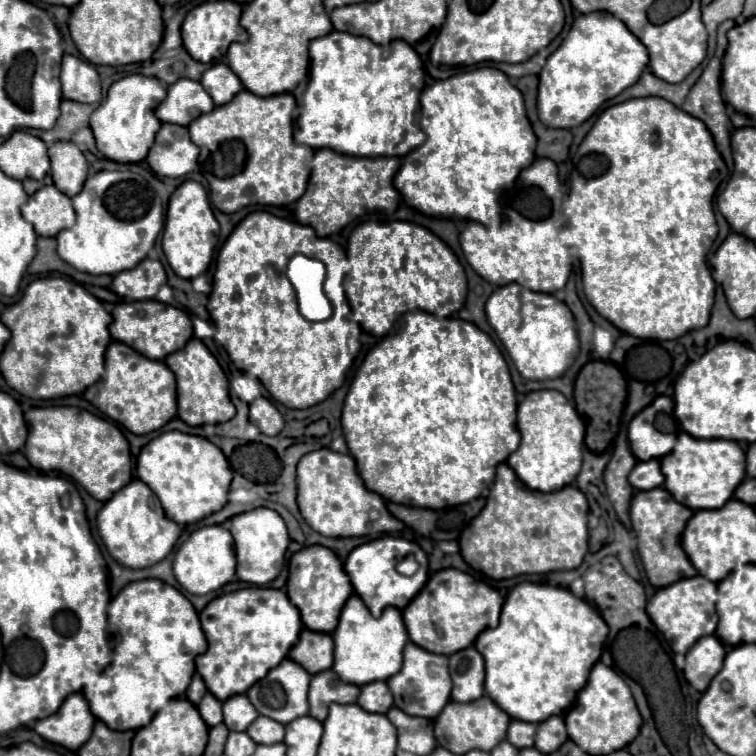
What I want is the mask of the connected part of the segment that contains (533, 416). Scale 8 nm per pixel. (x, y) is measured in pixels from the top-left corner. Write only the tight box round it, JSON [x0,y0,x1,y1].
[507,390,585,492]

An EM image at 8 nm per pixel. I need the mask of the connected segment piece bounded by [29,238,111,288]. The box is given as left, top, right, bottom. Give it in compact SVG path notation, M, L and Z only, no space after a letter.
M37 238L37 256L33 258L31 266L29 266L31 274L43 274L43 272L61 272L69 278L73 278L79 284L93 284L93 286L101 286L101 288L109 288L111 286L111 278L109 276L91 276L91 274L83 274L75 268L71 268L67 262L63 262L57 252L55 252L55 238Z

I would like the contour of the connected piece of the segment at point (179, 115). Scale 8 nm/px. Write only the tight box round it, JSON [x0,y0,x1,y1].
[155,80,215,126]

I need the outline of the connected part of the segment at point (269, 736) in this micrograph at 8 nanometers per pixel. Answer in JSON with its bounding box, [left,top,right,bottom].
[247,716,285,744]

